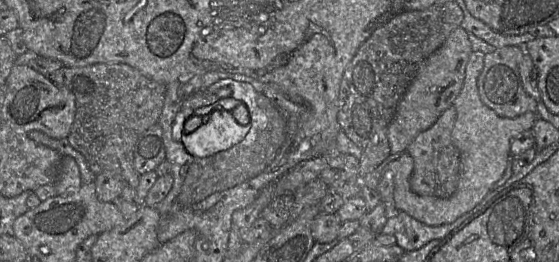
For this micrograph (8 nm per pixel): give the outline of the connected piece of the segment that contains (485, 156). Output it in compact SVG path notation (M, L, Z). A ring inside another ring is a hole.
M473 51L465 70L463 87L453 103L456 120L452 130L452 142L459 151L459 181L455 193L449 198L422 196L414 193L410 179L414 170L414 161L408 152L401 153L389 163L394 174L395 208L421 223L439 226L452 223L464 214L482 214L491 203L501 196L506 183L512 177L512 158L510 147L512 140L524 131L532 129L538 119L537 112L527 112L516 118L498 116L481 101L477 80L484 67L485 54Z

